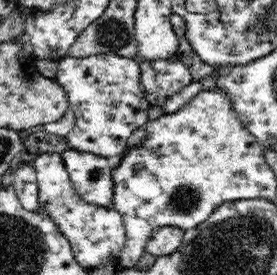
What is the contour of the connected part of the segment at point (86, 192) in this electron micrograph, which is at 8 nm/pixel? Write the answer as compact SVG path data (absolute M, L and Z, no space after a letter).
M68 147L60 155L81 199L97 207L112 208L114 179L107 159Z

